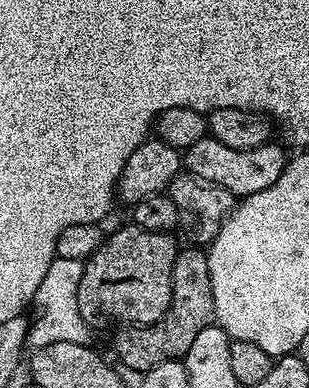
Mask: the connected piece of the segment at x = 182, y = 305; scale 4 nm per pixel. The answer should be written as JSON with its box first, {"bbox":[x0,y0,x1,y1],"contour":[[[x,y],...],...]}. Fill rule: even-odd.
{"bbox":[113,244,215,372],"contour":[[[192,244],[186,247],[186,250],[184,247],[177,251],[171,280],[171,304],[165,315],[152,326],[126,324],[114,333],[117,335],[113,338],[113,350],[121,357],[120,365],[144,372],[155,368],[155,364],[184,359],[195,336],[199,336],[203,328],[214,325],[215,296],[211,288],[209,255],[202,247]]]}

